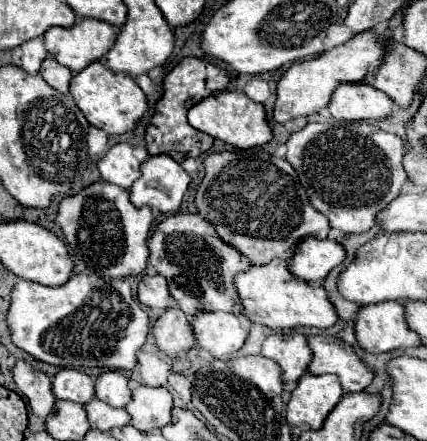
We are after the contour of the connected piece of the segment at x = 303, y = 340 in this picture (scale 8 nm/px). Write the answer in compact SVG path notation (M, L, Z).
M297 331L269 335L261 345L261 353L263 357L273 359L281 365L285 383L297 381L311 363L311 349L307 345L307 337Z

